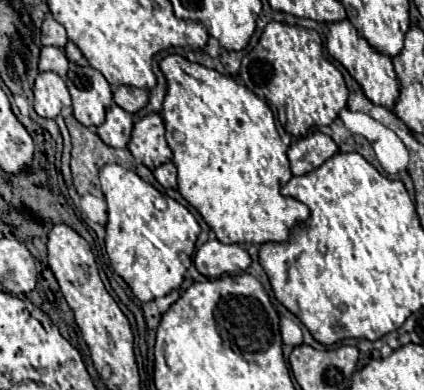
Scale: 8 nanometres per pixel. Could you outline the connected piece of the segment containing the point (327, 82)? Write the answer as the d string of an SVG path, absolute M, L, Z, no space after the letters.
M270 21L258 45L244 55L238 79L278 109L278 121L294 137L306 137L314 127L330 125L346 107L348 87L342 73L324 57L322 39L314 29Z

